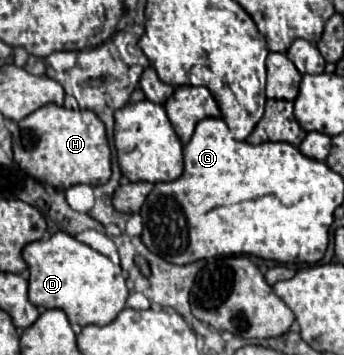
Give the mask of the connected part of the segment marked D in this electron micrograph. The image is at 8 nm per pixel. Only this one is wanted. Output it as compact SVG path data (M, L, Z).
M56 232L46 240L30 242L24 248L24 260L30 272L30 302L38 308L64 310L70 324L110 324L126 306L128 288L122 268L66 232Z

